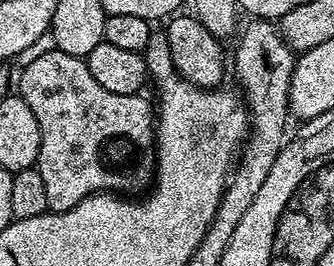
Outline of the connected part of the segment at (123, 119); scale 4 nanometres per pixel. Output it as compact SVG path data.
M54 49L21 68L18 96L34 111L40 128L40 157L35 168L39 169L46 187L46 203L53 213L70 211L83 197L105 191L128 191L147 186L154 177L154 105L144 95L114 95L106 91L94 75L83 57L66 55L61 49Z

